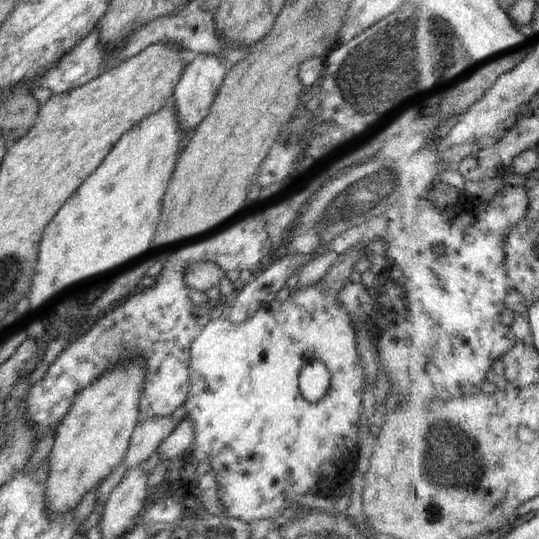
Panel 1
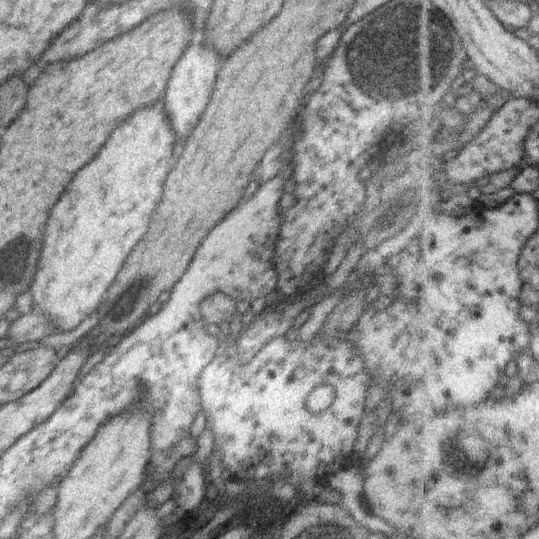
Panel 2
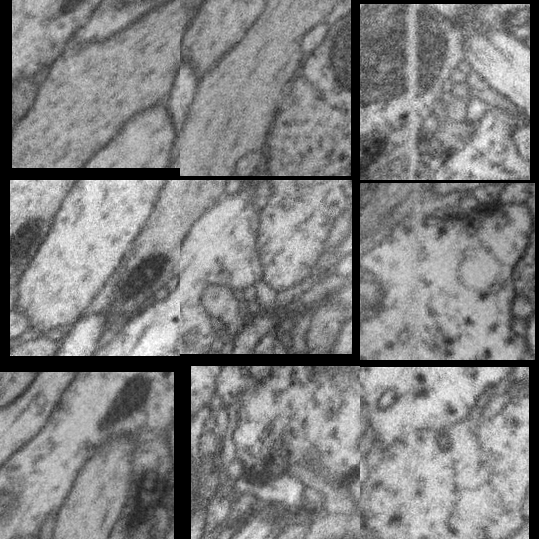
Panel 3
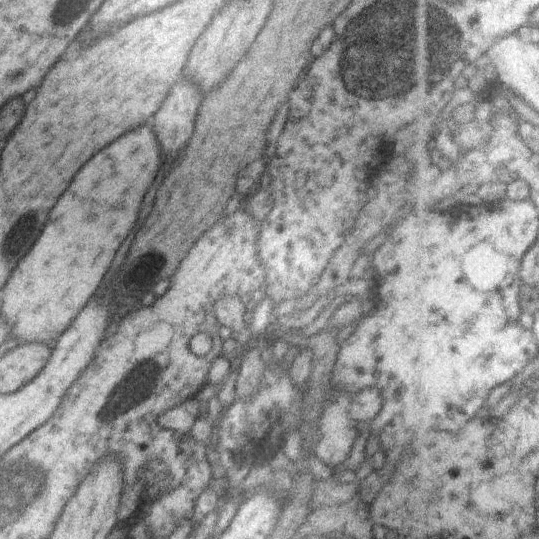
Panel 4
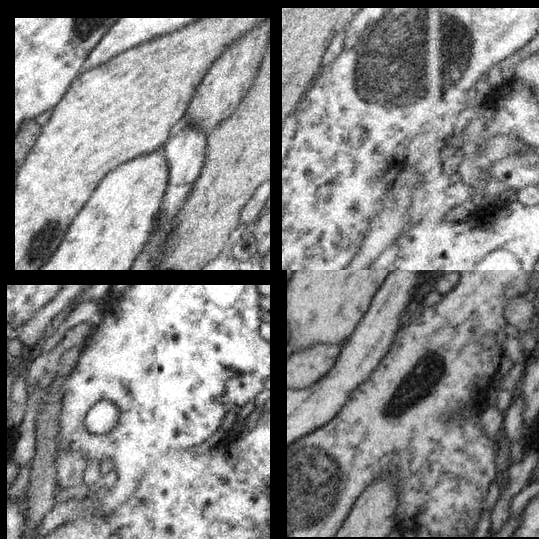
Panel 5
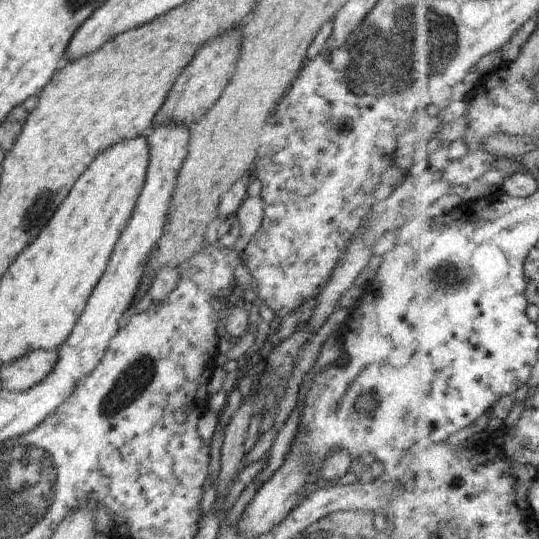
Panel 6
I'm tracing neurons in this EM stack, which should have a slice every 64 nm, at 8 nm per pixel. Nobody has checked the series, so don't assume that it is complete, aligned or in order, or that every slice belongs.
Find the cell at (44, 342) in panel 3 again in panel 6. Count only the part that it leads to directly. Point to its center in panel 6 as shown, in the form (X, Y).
(23, 375)

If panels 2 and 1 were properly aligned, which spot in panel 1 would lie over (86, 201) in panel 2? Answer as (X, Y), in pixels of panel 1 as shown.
(87, 210)

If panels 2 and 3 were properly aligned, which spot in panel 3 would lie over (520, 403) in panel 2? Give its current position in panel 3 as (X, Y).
(499, 413)

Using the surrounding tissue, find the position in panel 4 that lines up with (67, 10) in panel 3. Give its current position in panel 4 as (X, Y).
(55, 22)

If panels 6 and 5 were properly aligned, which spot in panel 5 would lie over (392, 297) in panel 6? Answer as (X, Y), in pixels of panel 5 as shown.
(129, 312)

